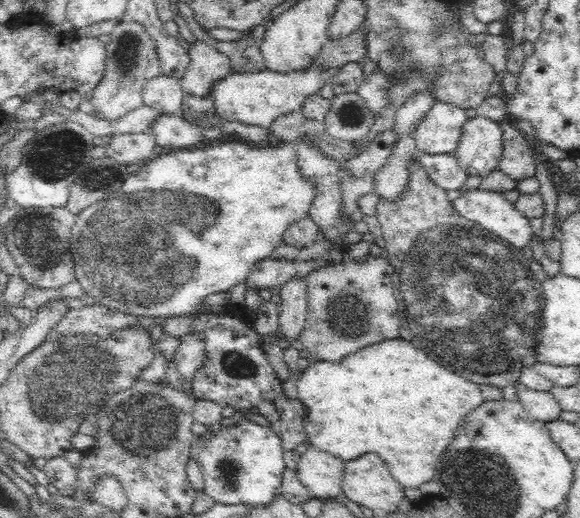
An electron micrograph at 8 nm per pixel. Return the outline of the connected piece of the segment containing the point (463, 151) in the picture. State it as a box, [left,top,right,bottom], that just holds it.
[454,116,502,176]

